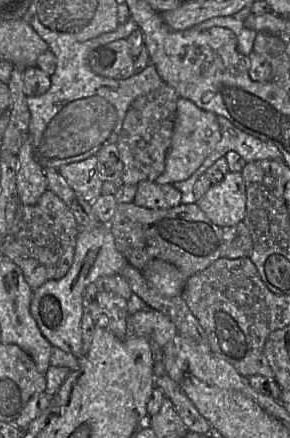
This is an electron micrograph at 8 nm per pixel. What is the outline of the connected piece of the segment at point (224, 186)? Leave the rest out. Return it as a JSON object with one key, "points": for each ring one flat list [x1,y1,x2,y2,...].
{"points":[[226,173,221,182,211,185,197,204,221,228,243,222,246,214,246,186,242,173]]}

